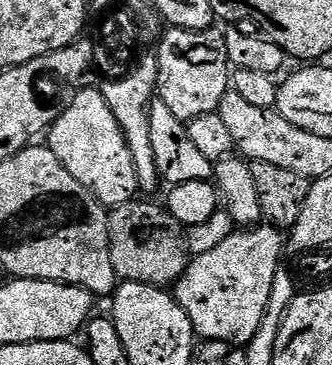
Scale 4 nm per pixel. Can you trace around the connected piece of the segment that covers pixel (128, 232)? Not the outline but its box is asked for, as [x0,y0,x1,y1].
[109,201,192,287]

